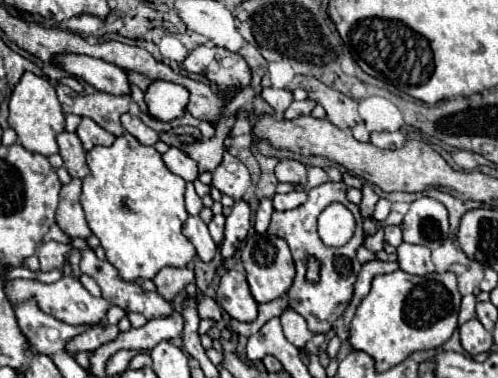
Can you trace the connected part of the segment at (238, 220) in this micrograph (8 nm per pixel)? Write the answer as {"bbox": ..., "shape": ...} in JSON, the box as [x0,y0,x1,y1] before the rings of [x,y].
{"bbox":[221,200,251,260],"shape":[[[245,200],[235,202],[233,212],[225,220],[225,232],[223,232],[223,242],[221,242],[223,260],[229,260],[241,248],[241,242],[247,238],[247,230],[251,228],[249,214],[251,210]]]}

